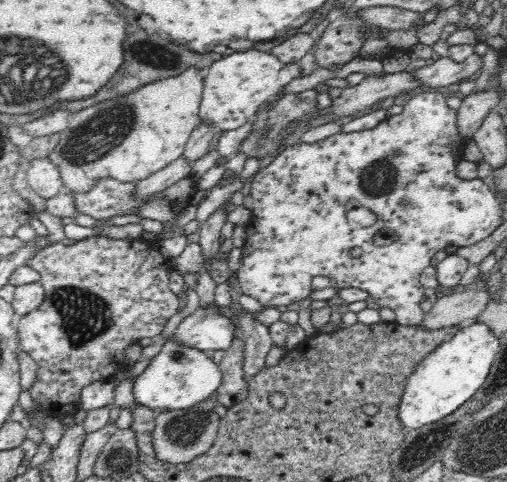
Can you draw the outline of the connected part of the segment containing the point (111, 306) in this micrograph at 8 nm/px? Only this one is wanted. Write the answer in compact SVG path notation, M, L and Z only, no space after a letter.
M92 236L86 239L76 240L72 245L64 245L61 242L50 244L44 249L40 249L32 259L28 259L26 265L34 268L34 270L40 273L40 285L45 289L45 298L40 307L37 307L35 311L28 313L17 319L17 333L19 334L19 347L21 351L26 352L32 357L34 362L38 365L36 382L32 385L29 393L32 400L37 403L40 408L61 408L70 406L79 406L81 402L81 392L84 387L94 383L94 381L101 381L106 378L114 377L119 370L126 364L125 351L130 344L139 342L143 338L154 339L157 335L161 334L164 330L164 326L170 317L179 313L180 301L174 291L170 289L170 273L177 271L180 275L185 273L196 273L203 268L205 262L200 244L196 242L190 242L185 247L183 252L175 259L164 258L164 255L160 253L159 247L156 243L145 244L144 239L113 239L104 236Z

